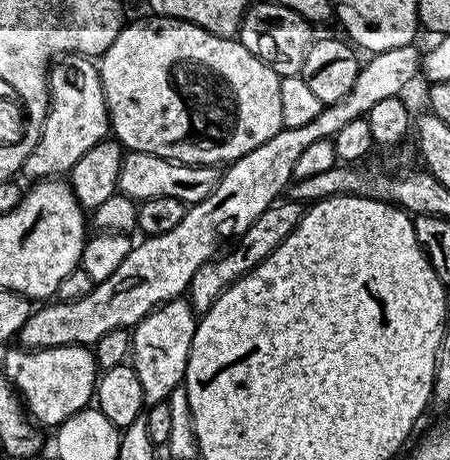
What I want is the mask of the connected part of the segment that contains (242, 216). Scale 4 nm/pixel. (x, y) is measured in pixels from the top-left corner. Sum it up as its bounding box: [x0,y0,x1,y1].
[16,44,422,350]

